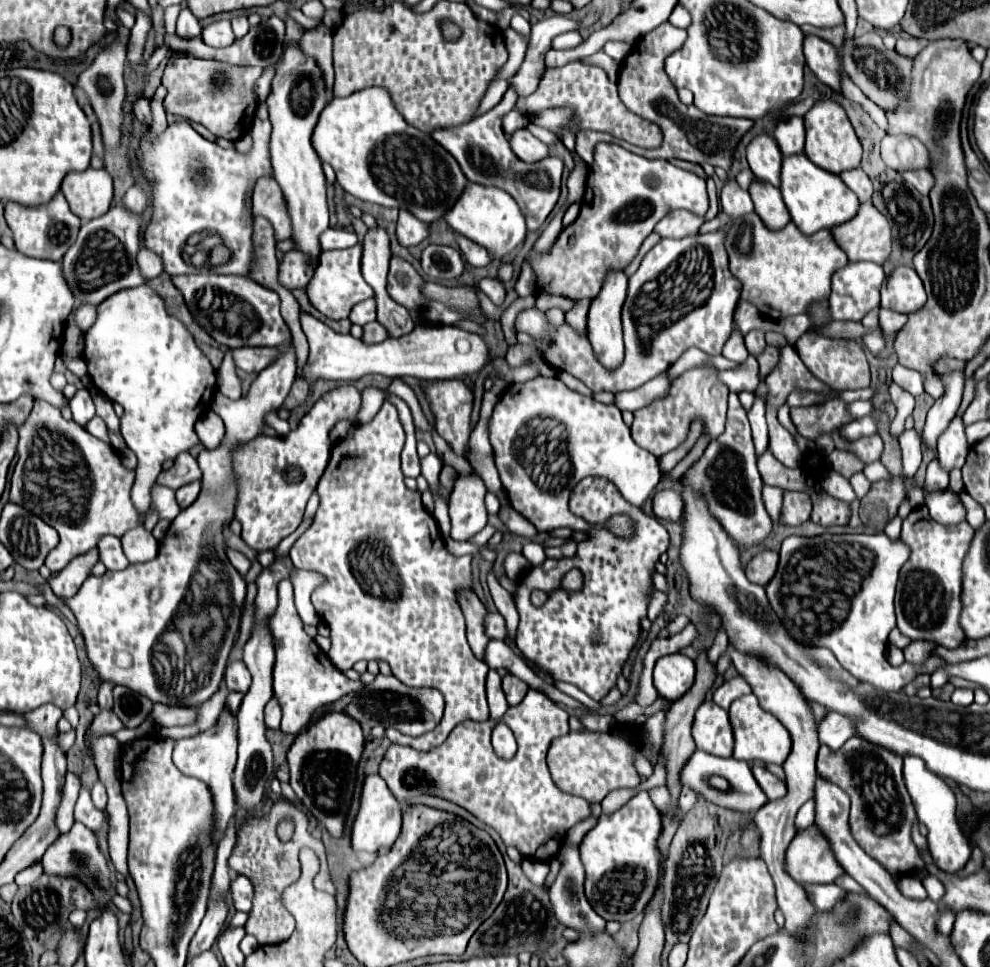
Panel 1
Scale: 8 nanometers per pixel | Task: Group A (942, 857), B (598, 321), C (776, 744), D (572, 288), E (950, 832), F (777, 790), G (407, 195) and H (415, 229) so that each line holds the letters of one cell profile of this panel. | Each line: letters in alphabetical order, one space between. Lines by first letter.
A E
B
C
D
F
G
H

